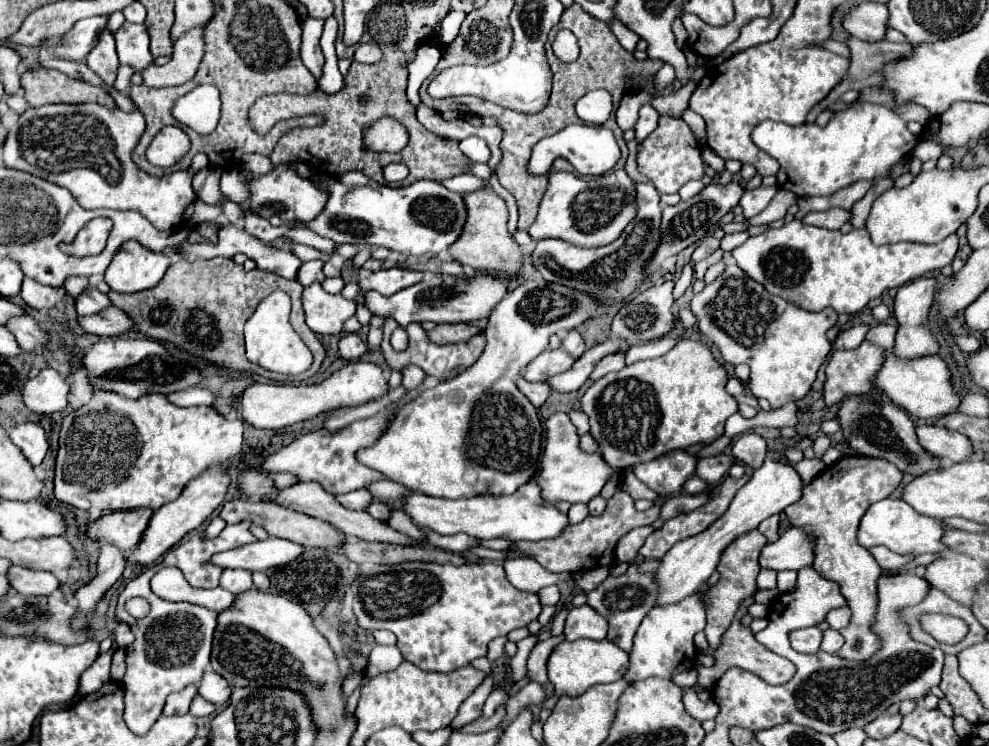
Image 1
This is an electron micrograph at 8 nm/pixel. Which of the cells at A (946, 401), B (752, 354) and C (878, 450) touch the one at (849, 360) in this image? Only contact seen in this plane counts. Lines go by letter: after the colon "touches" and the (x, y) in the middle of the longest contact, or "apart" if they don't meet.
A: touches (879, 365)
B: touches (827, 359)
C: touches (850, 395)

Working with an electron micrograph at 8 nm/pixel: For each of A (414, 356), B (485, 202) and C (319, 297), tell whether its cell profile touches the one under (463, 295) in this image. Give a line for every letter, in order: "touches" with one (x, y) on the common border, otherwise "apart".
A: touches (393, 318)
B: touches (493, 275)
C: touches (346, 298)

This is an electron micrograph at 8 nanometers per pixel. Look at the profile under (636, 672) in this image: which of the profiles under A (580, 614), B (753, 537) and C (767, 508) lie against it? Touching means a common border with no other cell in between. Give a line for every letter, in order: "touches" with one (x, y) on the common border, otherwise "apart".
A: apart
B: touches (705, 615)
C: touches (677, 602)

